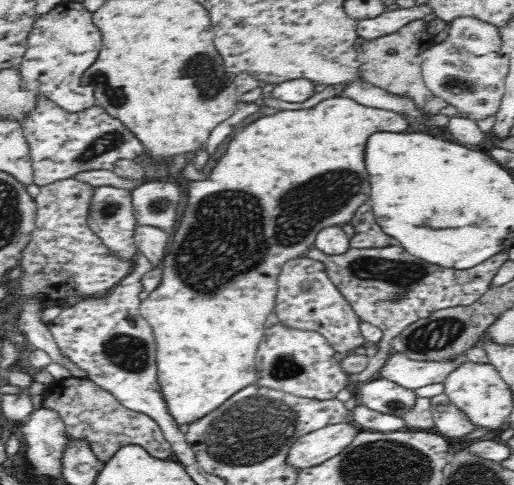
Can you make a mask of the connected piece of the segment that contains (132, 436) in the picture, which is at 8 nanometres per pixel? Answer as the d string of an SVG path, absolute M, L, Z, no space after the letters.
M74 377L54 381L49 385L44 406L61 414L68 439L85 438L97 458L105 463L117 449L125 444L144 447L153 457L166 459L172 455L169 442L163 437L161 428L148 415L123 407L117 398L101 389L90 379Z

